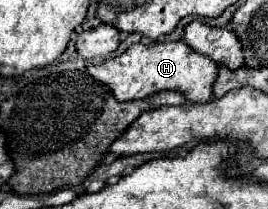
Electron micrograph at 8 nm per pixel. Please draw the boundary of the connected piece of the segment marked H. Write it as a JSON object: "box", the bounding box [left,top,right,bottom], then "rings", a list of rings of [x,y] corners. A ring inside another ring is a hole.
{"box":[88,40,218,104],"rings":[[[182,40],[158,44],[132,44],[124,54],[102,64],[88,64],[88,74],[106,84],[118,102],[146,98],[162,90],[176,90],[186,94],[188,102],[204,104],[212,100],[212,82],[218,76],[218,66],[212,58],[192,52]]]}

